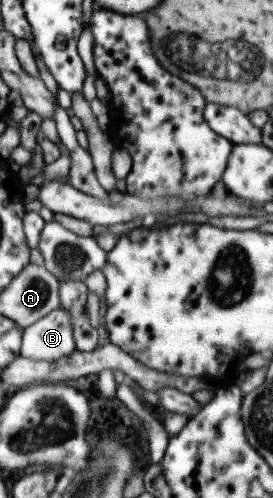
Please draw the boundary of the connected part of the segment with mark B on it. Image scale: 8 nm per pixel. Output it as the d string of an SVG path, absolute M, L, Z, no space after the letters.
M57 308L23 332L21 356L37 362L55 362L71 356L75 346L73 314Z

